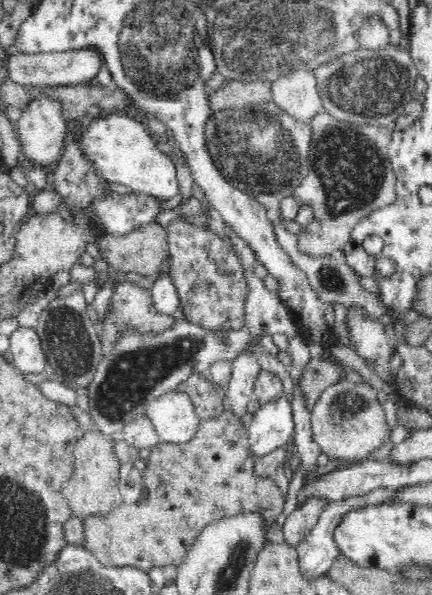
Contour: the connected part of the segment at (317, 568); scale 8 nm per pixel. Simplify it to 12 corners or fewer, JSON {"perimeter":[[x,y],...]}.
{"perimeter":[[394,487],[331,501],[297,545],[305,576],[327,574],[340,556],[335,531],[345,515],[392,502]]}

